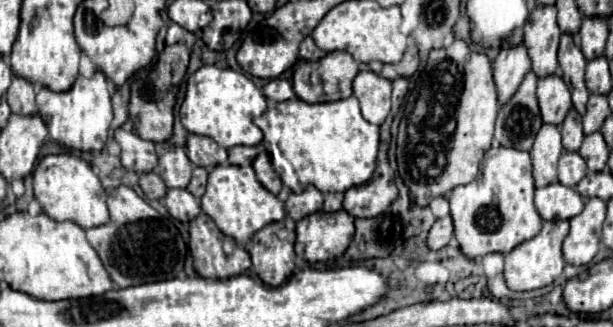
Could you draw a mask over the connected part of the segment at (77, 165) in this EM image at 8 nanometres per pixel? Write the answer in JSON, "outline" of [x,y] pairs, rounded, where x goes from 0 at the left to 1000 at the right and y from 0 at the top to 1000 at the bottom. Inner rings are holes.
{"outline":[[[127,468],[72,474],[52,529],[55,596],[69,627],[69,645],[88,676],[121,676],[134,700],[160,694],[176,682],[173,584],[150,511]]]}

